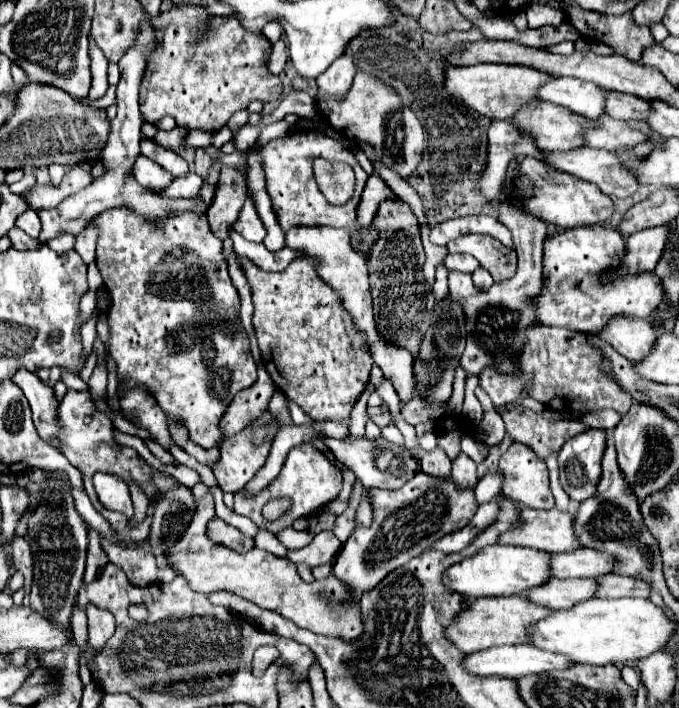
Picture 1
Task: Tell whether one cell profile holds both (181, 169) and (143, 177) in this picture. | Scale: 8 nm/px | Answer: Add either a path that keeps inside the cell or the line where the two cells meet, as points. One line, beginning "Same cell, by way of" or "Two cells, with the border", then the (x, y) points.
Two cells, with the border (140, 154), (158, 163), (174, 178)

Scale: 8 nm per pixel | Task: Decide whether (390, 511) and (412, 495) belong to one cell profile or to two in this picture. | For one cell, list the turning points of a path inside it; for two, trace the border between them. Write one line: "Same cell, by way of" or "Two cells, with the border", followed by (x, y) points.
Same cell, by way of (409, 496)

